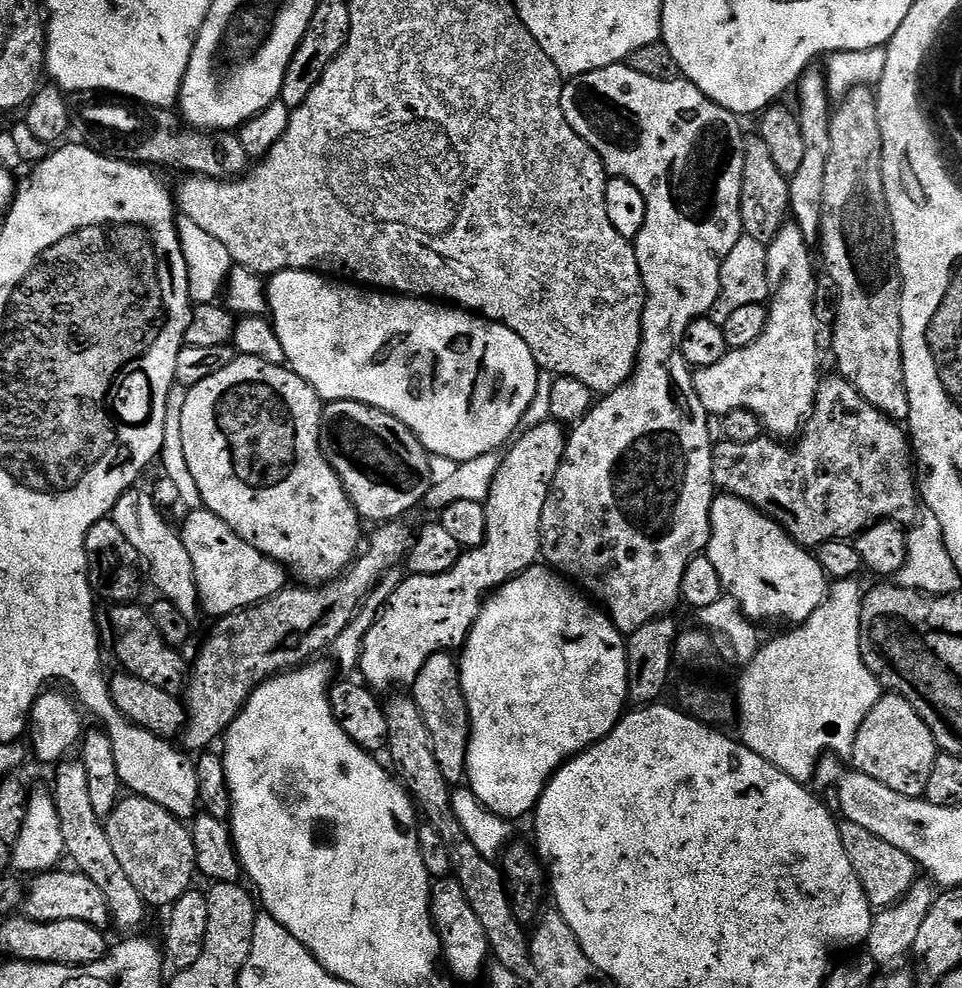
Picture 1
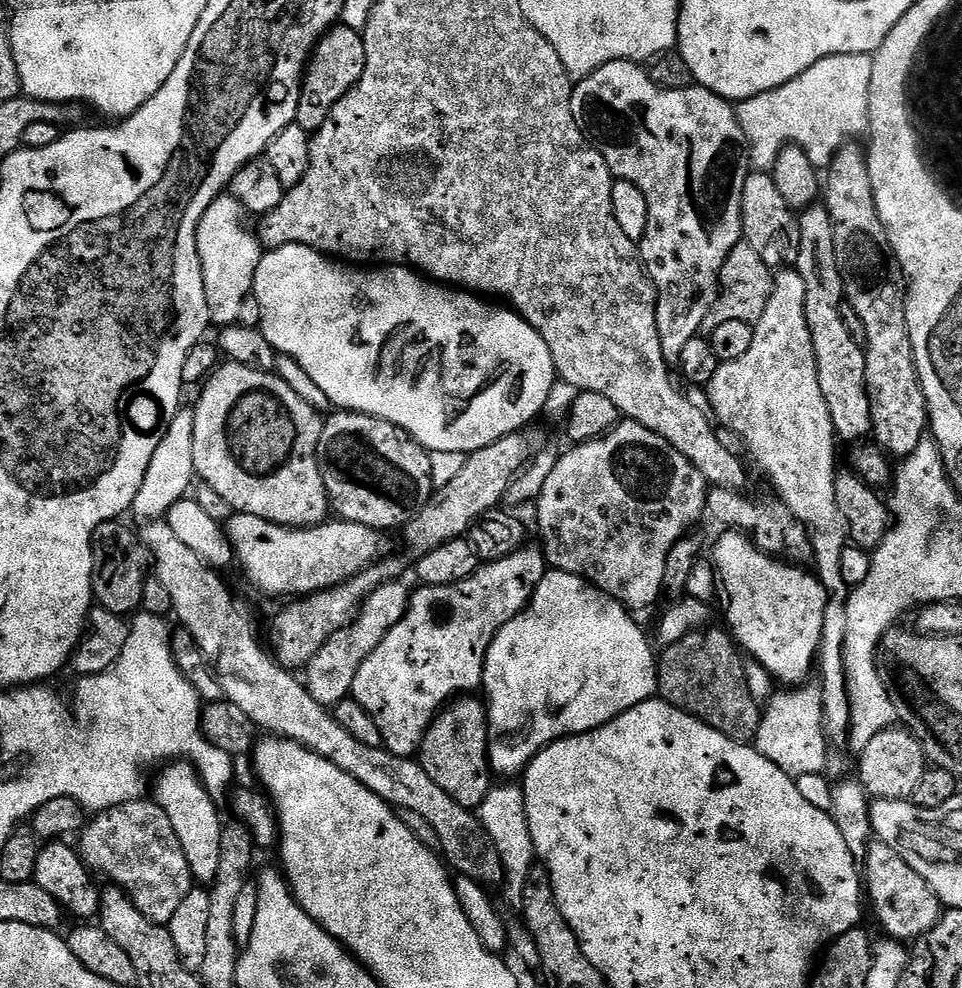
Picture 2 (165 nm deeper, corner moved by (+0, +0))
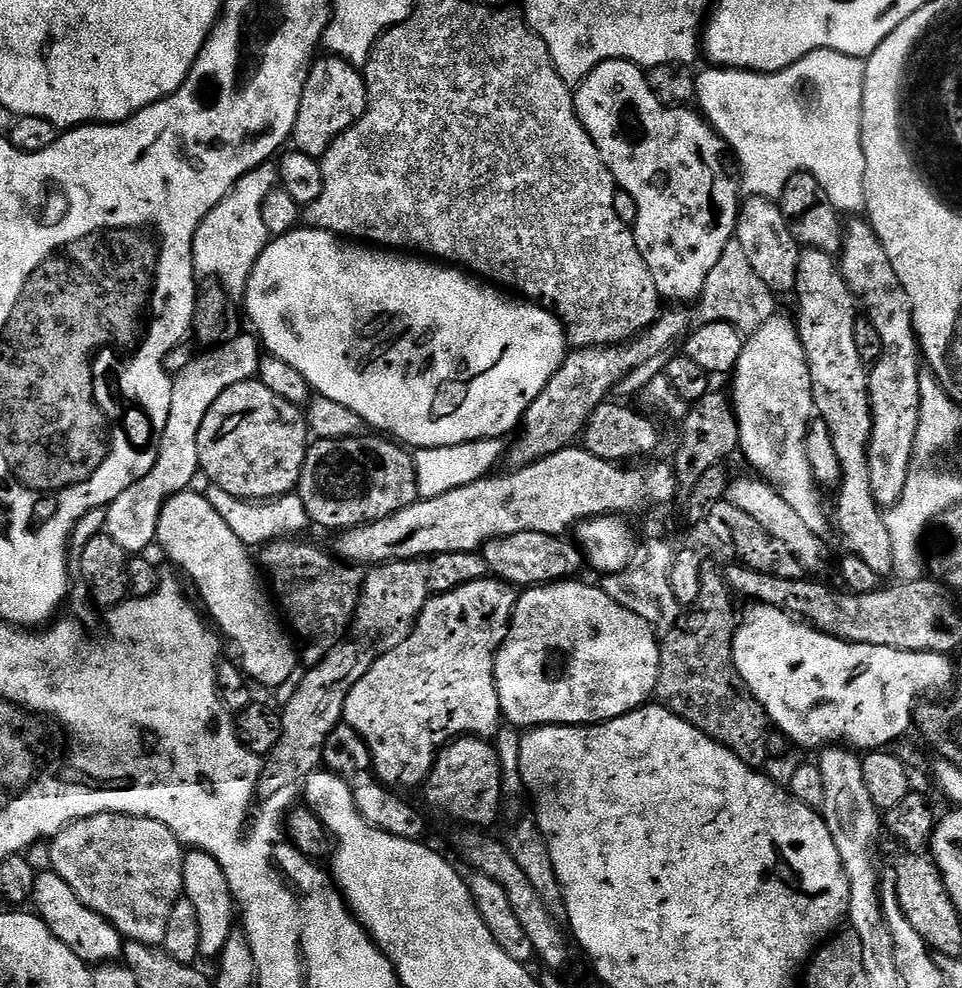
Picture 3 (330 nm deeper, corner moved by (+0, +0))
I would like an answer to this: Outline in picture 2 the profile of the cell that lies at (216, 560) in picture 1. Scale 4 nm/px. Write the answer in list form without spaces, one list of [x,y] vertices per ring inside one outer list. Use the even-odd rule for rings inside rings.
[[[238,512],[229,515],[226,535],[245,578],[268,596],[307,598],[314,592],[325,592],[346,583],[385,555],[385,533],[381,529],[339,518],[312,528],[283,528],[254,514]]]

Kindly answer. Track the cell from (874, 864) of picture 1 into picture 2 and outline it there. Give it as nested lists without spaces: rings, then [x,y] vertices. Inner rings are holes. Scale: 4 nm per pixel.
[[[879,842],[869,844],[868,852],[862,858],[862,880],[866,885],[867,903],[868,900],[872,903],[873,914],[891,939],[915,942],[938,922],[942,911],[939,898],[926,878],[922,878],[898,850],[890,850],[890,846]]]

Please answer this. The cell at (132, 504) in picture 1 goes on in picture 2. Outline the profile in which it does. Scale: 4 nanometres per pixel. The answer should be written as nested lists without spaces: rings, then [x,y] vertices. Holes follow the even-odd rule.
[[[164,518],[149,520],[143,525],[144,529],[139,529],[138,535],[149,550],[150,560],[154,565],[155,579],[160,580],[166,594],[170,594],[175,619],[180,619],[179,627],[190,634],[190,638],[194,640],[205,658],[212,663],[213,670],[216,671],[216,675],[222,682],[224,699],[229,700],[234,706],[238,706],[238,710],[243,710],[246,718],[250,718],[250,722],[254,722],[257,729],[264,731],[265,728],[268,731],[265,733],[276,738],[295,740],[302,747],[308,748],[311,752],[317,752],[322,758],[334,762],[334,766],[338,766],[338,770],[342,770],[346,774],[350,774],[350,778],[362,782],[362,786],[366,786],[366,790],[378,794],[378,798],[382,798],[393,808],[414,810],[414,814],[426,818],[426,822],[430,822],[430,826],[434,826],[434,834],[438,834],[439,851],[442,853],[447,867],[453,873],[469,876],[471,880],[476,880],[485,886],[503,885],[503,862],[500,860],[499,854],[496,853],[495,846],[489,843],[489,838],[474,815],[473,809],[463,808],[461,804],[454,802],[454,798],[450,798],[450,794],[446,794],[446,790],[442,790],[442,786],[438,786],[438,782],[434,782],[434,778],[430,778],[430,774],[426,774],[426,770],[422,770],[422,766],[415,759],[395,756],[383,746],[378,748],[362,746],[362,742],[350,738],[350,734],[346,734],[346,730],[342,730],[342,726],[338,726],[331,711],[322,707],[318,702],[314,702],[307,687],[301,681],[299,684],[292,677],[295,675],[289,669],[281,667],[269,655],[266,648],[266,653],[264,653],[263,646],[256,641],[256,632],[252,629],[252,620],[248,617],[247,610],[232,597],[231,590],[220,581],[221,573],[213,568],[203,556],[194,554],[194,550],[190,550],[190,546],[184,541],[183,535],[177,529],[175,532],[167,524],[168,522]]]

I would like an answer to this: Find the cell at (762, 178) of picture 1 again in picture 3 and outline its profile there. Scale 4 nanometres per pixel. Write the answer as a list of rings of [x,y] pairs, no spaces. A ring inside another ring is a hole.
[[[748,196],[741,203],[740,212],[736,216],[734,238],[742,242],[755,273],[766,282],[772,292],[795,293],[802,246],[796,241],[794,234],[790,234],[790,226],[776,200],[767,200],[765,196]]]

